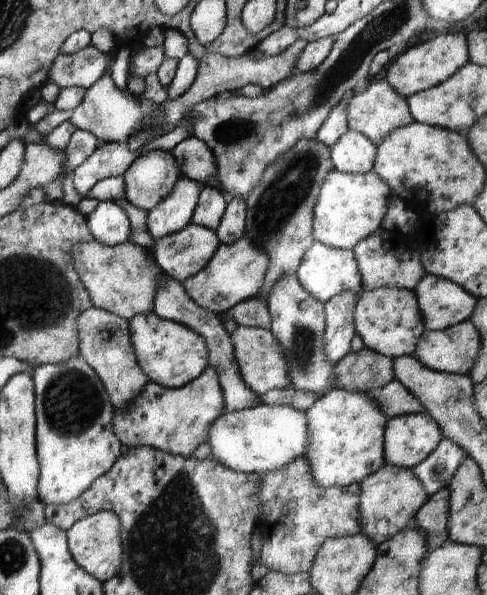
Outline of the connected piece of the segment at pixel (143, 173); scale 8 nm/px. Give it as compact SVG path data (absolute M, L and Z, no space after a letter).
M149 150L137 154L124 173L126 200L133 207L150 212L175 191L181 174L171 151Z

